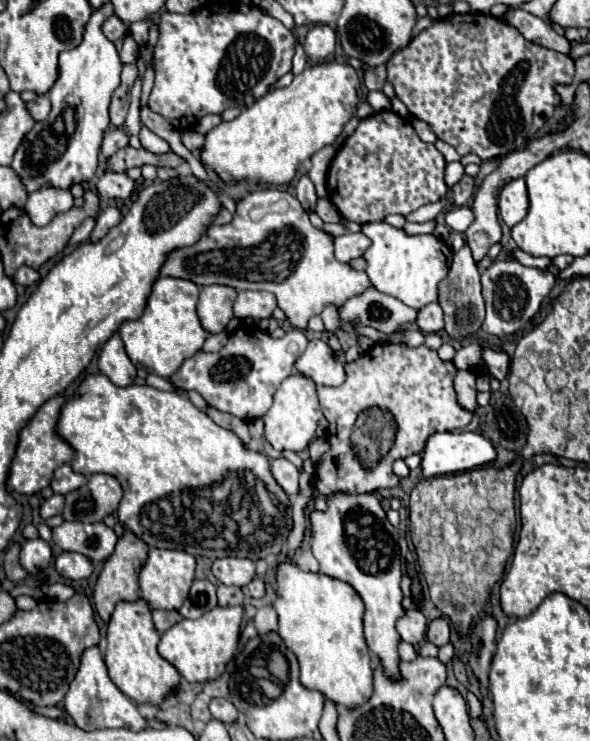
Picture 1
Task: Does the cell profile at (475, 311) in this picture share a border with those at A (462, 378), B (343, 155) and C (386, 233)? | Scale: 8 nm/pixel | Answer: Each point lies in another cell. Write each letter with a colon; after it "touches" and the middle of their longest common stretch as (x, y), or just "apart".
A: apart
B: apart
C: touches (444, 277)

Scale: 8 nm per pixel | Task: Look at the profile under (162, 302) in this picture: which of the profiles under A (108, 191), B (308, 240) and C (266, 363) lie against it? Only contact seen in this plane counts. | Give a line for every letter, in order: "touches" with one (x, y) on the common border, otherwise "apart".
A: apart
B: touches (181, 279)
C: touches (183, 362)

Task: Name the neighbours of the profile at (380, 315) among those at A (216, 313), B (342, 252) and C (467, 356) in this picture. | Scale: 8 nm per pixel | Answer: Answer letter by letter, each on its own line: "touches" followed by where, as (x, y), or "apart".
A: apart
B: apart
C: apart

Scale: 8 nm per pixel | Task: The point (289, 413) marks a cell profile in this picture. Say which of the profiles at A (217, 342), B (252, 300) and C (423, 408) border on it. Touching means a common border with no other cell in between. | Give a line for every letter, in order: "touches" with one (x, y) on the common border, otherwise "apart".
A: apart
B: apart
C: touches (319, 403)

